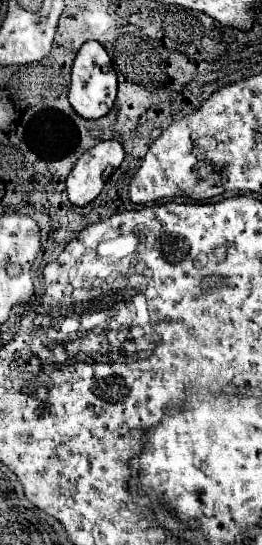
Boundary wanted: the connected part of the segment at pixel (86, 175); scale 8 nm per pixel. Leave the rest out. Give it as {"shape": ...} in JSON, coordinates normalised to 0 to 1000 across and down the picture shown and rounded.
{"shape":[[[389,259],[374,266],[359,266],[351,273],[336,273],[298,295],[290,303],[275,306],[267,321],[252,325],[252,354],[260,354],[260,365],[275,376],[298,376],[298,380],[321,380],[336,376],[344,369],[359,369],[374,361],[374,354],[389,350],[397,343],[397,314],[412,306],[443,310],[473,292],[473,273],[450,259]]]}

